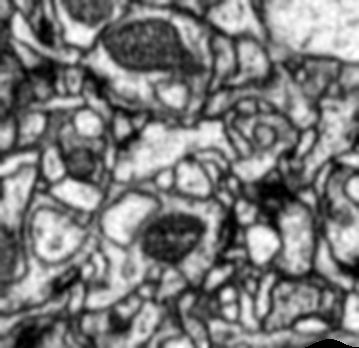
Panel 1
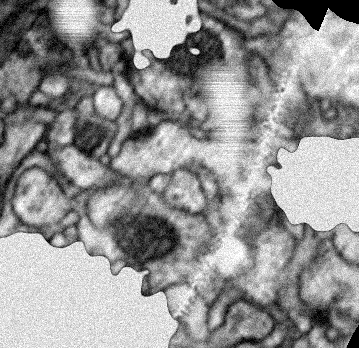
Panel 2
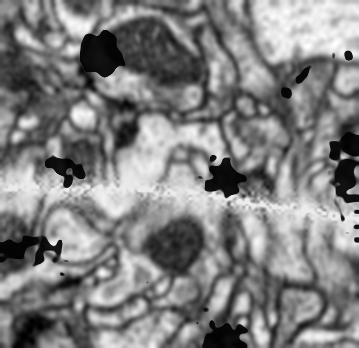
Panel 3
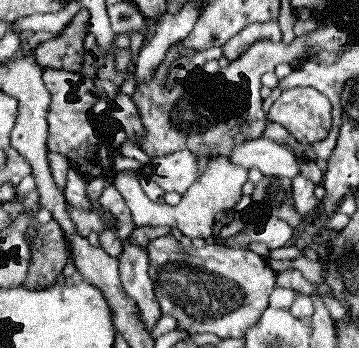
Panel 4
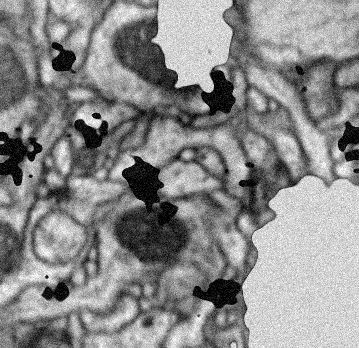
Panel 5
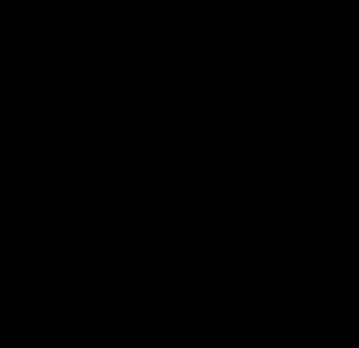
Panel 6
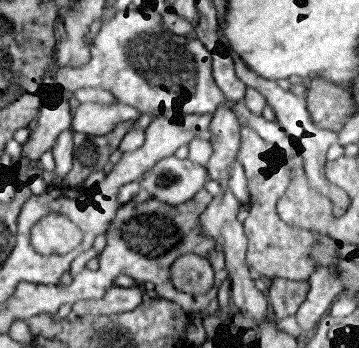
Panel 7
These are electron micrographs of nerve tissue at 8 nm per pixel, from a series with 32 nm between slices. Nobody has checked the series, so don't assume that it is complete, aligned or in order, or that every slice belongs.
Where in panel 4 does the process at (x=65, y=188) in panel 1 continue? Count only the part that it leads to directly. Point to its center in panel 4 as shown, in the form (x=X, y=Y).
(x=272, y=158)

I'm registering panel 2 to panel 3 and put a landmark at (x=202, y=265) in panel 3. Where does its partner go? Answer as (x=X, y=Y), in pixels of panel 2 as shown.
(x=163, y=267)

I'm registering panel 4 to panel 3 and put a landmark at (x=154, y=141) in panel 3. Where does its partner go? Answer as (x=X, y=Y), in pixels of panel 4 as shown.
(x=196, y=211)

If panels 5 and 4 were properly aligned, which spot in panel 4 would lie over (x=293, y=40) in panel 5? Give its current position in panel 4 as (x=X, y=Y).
(x=67, y=308)

